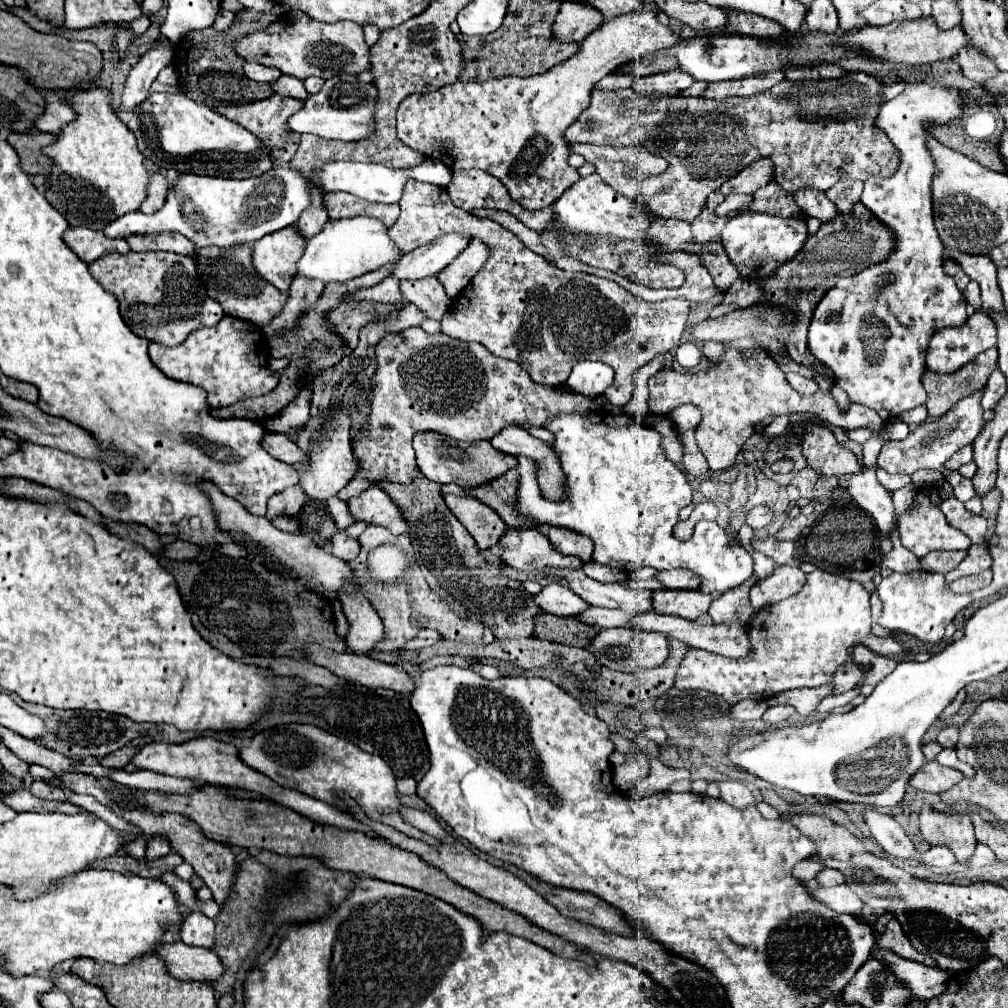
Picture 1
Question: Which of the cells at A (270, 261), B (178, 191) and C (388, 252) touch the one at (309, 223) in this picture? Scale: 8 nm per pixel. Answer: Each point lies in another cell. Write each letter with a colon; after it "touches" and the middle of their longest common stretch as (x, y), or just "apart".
A: touches (300, 232)
B: touches (308, 205)
C: touches (318, 231)

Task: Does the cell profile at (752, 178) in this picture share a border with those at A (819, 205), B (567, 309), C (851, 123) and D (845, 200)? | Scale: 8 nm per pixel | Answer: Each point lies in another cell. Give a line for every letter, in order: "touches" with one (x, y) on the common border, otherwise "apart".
A: apart
B: apart
C: touches (747, 166)
D: apart

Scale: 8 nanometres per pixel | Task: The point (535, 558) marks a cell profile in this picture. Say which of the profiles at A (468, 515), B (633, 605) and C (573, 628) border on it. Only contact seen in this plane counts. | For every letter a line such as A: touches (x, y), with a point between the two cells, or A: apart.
A: touches (502, 535)
B: touches (563, 568)
C: apart

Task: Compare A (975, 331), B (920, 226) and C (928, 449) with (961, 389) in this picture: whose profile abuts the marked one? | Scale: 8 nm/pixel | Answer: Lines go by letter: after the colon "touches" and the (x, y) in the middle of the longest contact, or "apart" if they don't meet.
A: touches (959, 370)
B: touches (924, 386)
C: touches (954, 405)

